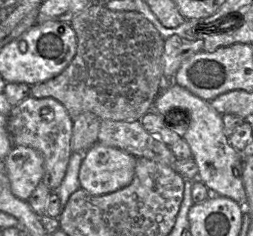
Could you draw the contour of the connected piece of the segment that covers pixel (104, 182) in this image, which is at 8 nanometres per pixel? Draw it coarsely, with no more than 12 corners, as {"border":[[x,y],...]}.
{"border":[[96,142],[84,152],[80,188],[103,195],[128,186],[136,159]]}

